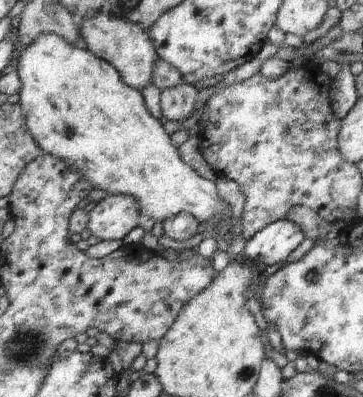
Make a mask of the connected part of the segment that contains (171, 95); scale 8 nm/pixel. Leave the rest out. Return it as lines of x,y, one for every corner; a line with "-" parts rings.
181,83
180,85
165,89
160,93
161,114
166,120
178,122
191,116
197,106
197,88

